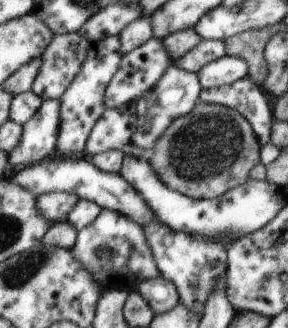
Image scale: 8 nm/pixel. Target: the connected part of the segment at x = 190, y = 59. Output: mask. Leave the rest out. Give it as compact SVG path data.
M204 39L200 41L192 50L184 56L172 62L178 68L189 73L197 73L203 66L210 61L216 60L226 55L224 41L216 39Z

